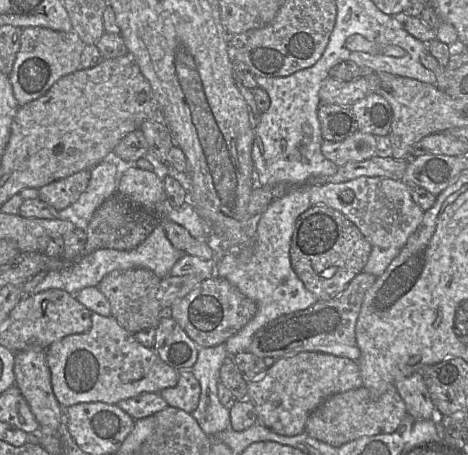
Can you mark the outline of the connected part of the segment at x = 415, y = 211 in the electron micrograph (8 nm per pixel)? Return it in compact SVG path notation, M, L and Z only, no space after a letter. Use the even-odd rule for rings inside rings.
M359 177L344 183L310 185L308 191L312 206L327 206L342 213L372 247L402 249L423 220L424 212L412 199L410 186L401 180Z

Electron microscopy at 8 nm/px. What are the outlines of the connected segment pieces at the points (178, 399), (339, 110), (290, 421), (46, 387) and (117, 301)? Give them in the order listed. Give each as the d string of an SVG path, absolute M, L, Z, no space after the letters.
M181 370L175 386L159 392L168 406L180 408L188 413L193 412L200 400L200 383L191 370Z
M320 103L318 119L324 141L341 142L357 131L351 107Z
M300 352L294 356L278 359L257 379L248 383L247 397L255 407L258 422L273 432L284 436L295 436L305 430L309 415L332 395L363 386L358 361L322 352Z
M46 349L15 352L16 386L26 399L44 434L56 434L62 422L61 404L51 384Z
M130 268L109 273L98 287L110 303L111 316L125 330L136 334L147 328L156 328L161 318L165 315L165 311L159 301L161 280L149 269Z

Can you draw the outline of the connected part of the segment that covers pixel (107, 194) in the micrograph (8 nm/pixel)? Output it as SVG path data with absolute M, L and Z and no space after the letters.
M114 158L103 160L91 168L86 190L75 203L58 211L57 219L69 220L78 229L85 230L97 208L117 193L118 179L124 168Z

